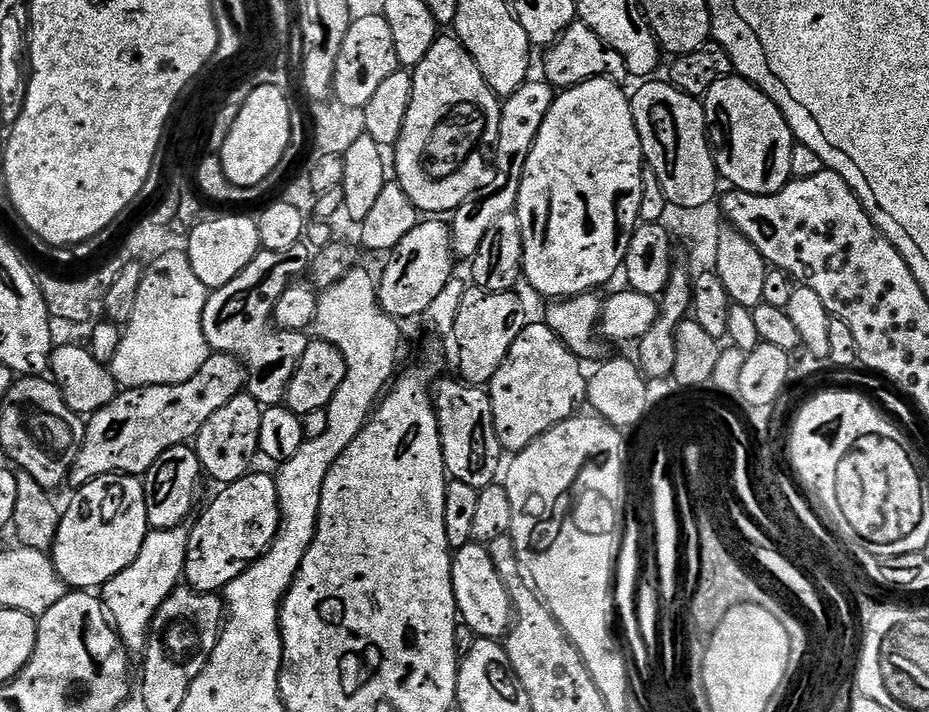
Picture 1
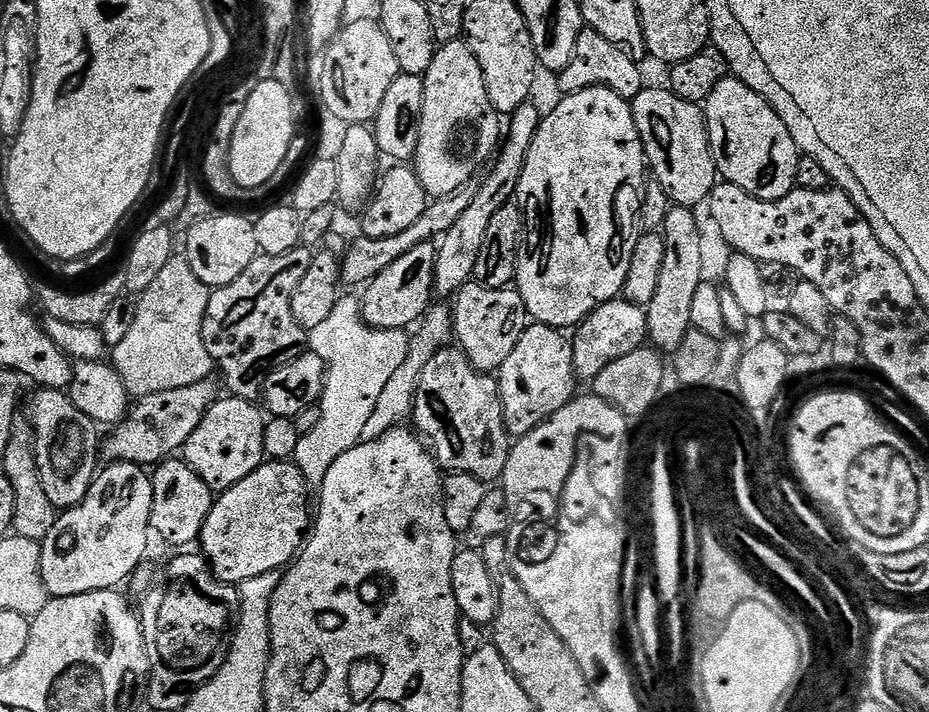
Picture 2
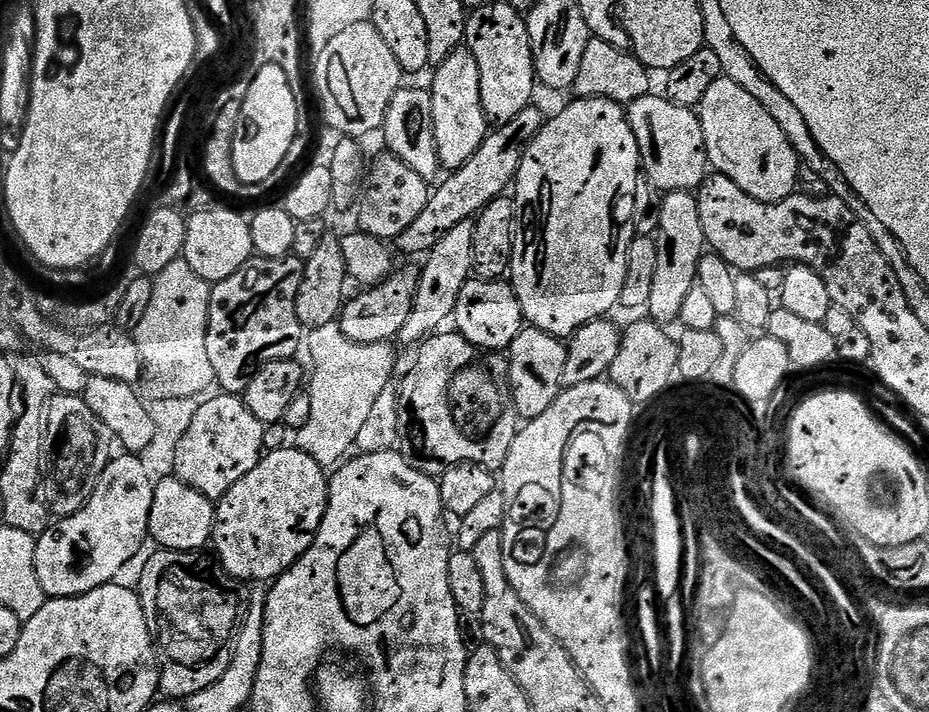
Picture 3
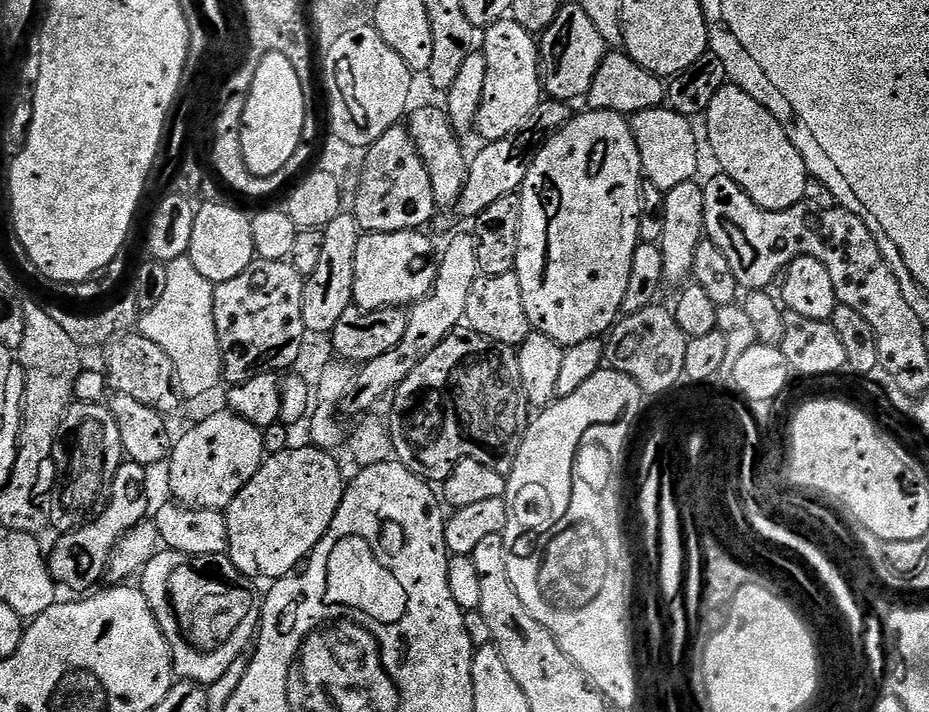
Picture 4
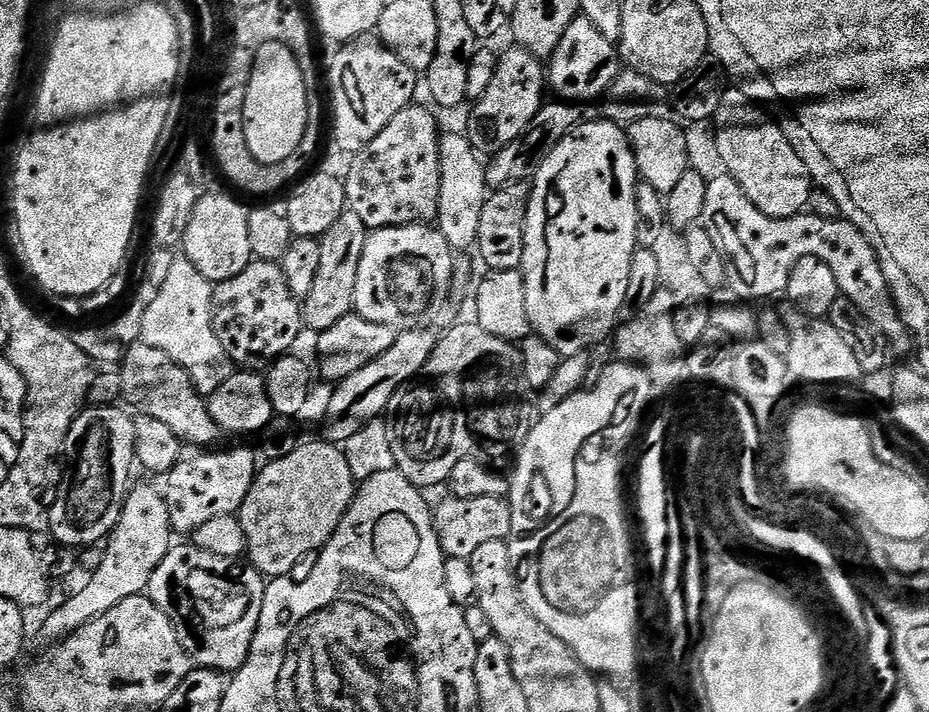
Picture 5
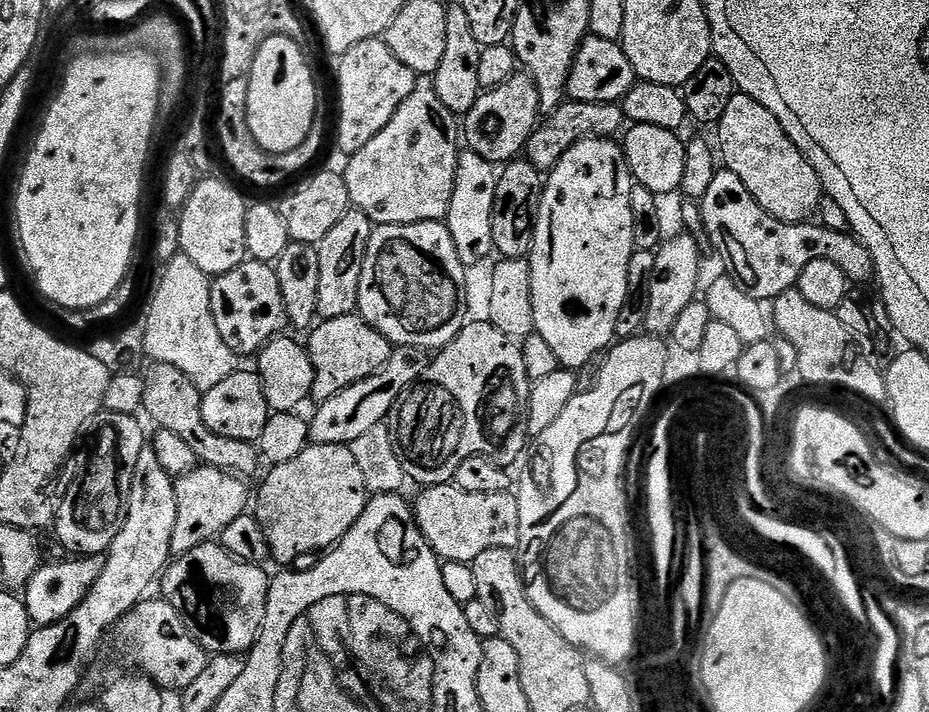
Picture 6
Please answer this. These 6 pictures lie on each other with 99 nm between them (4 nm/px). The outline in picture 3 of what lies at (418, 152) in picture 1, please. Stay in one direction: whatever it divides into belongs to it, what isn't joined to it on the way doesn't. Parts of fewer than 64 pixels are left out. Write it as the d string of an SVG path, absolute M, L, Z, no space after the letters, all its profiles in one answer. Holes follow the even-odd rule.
M461 46L435 72L430 91L434 102L434 136L438 158L441 169L455 170L474 158L490 131L490 121L482 106L480 71L474 54Z

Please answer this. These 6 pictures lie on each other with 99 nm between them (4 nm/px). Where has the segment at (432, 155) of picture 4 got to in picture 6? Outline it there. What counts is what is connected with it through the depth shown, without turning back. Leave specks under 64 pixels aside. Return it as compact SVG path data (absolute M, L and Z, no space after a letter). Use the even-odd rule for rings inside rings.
M471 150L461 151L458 157L458 170L454 178L454 194L450 194L450 210L448 211L448 219L446 221L450 230L450 238L454 238L454 250L458 250L458 258L464 263L465 269L472 270L476 268L488 255L494 252L494 234L492 233L492 219L494 218L494 194L498 190L498 168L497 165L491 164L486 158L482 158L478 154L474 154Z

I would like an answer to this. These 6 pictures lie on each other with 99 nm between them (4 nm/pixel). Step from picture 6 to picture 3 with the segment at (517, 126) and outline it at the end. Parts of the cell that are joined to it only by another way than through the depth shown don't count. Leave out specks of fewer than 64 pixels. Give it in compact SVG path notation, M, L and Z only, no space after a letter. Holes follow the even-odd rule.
M490 2L485 8L475 9L468 17L466 34L464 35L468 51L474 54L480 71L480 85L482 86L482 106L489 121L497 125L509 124L522 110L526 110L533 103L532 95L538 89L536 78L536 59L532 53L532 43L528 33L528 21L522 15L521 9L512 7L511 3L496 4Z

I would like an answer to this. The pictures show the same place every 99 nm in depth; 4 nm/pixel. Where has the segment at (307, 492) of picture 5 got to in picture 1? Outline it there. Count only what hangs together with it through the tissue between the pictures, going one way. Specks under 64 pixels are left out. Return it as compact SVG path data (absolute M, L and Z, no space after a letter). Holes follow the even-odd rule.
M253 470L238 482L223 485L219 491L209 502L208 509L195 517L196 525L191 525L188 534L182 580L194 592L219 593L267 552L280 529L275 475Z

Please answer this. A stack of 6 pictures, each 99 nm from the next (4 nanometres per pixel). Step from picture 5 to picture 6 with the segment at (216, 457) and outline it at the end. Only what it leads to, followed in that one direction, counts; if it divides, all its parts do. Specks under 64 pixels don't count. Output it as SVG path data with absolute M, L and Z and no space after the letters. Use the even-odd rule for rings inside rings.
M197 466L185 476L175 477L174 498L178 498L178 519L174 522L174 538L170 538L173 557L184 556L194 546L213 543L234 518L245 515L250 508L250 492L243 479L217 468Z

